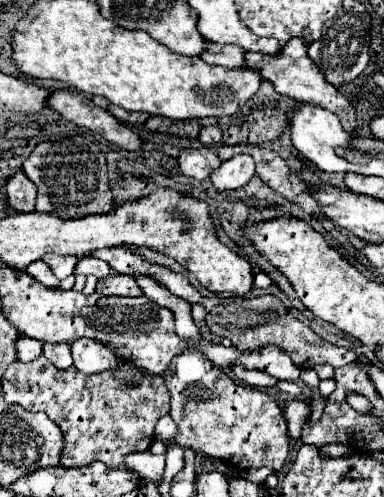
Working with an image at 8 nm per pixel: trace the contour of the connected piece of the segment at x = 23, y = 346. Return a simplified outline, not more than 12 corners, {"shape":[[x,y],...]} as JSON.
{"shape":[[20,336],[18,360],[32,362],[42,354],[42,342]]}

